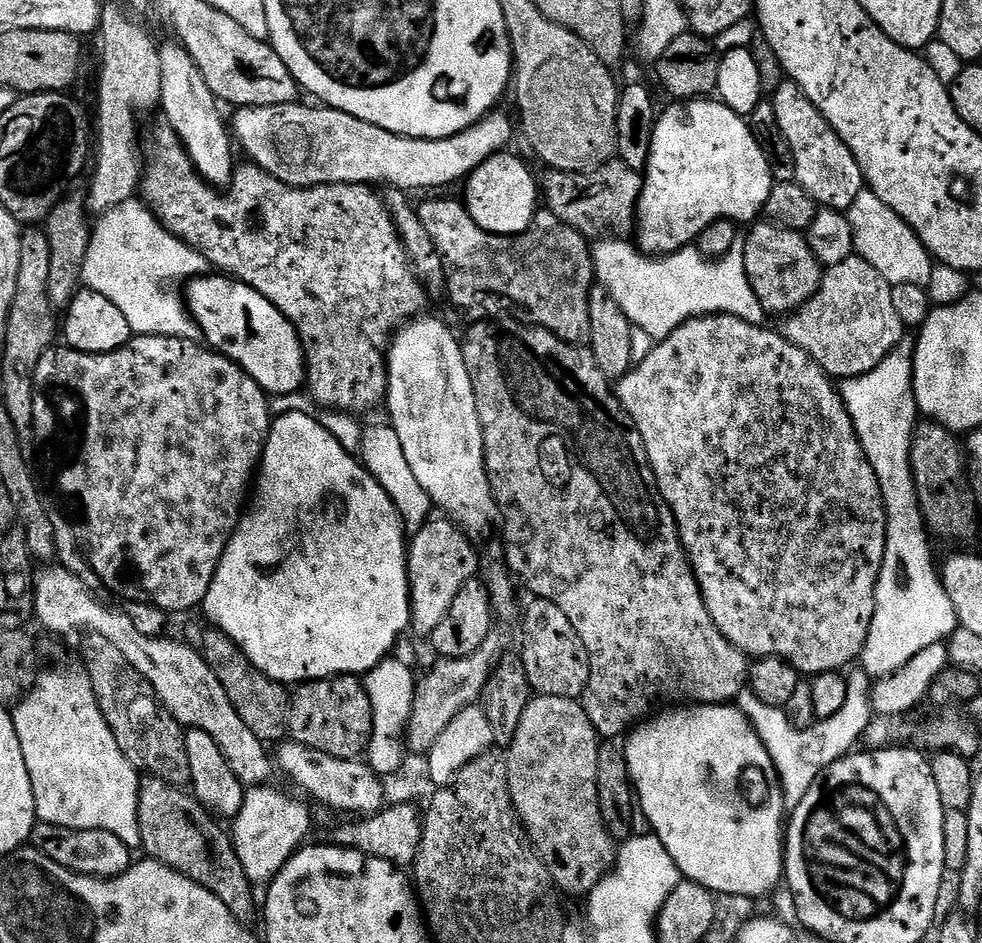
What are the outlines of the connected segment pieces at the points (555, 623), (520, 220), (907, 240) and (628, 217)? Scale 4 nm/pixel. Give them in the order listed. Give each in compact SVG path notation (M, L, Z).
M533 599L524 612L524 649L518 652L526 666L526 678L537 696L580 700L590 682L590 654L570 626L570 618L558 610L554 601Z
M508 150L498 152L486 162L482 162L482 166L474 169L463 185L463 188L465 188L462 202L467 206L470 218L474 218L474 222L478 222L478 226L482 226L482 230L486 230L495 236L517 236L522 234L531 226L532 220L538 211L538 205L536 205L538 180L532 177L531 170L518 157L511 156L510 153L511 151Z
M872 189L860 191L846 215L855 234L855 253L874 266L888 284L927 286L934 263L931 254L926 246L922 246L918 234L914 234L907 222L894 214L894 210L890 210L890 206L882 202Z
M613 158L598 172L557 172L547 173L549 176L542 180L542 196L548 199L547 211L554 213L566 226L578 230L588 241L623 240L631 237L636 230L636 204L644 190L644 177L636 172L626 162Z

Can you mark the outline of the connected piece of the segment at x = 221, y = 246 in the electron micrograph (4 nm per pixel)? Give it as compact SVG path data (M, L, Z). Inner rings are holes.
M161 126L156 132L156 141L152 144L152 156L150 152L150 159L147 161L142 177L142 199L166 228L170 229L178 239L185 240L191 248L198 249L215 269L227 274L233 280L241 280L243 284L258 290L258 294L266 297L296 328L306 357L306 388L317 405L324 410L349 414L361 414L360 412L366 411L367 408L376 408L379 404L381 407L385 403L388 394L388 361L384 351L389 347L394 333L401 327L402 322L417 319L425 311L423 308L427 306L430 299L429 293L413 272L412 263L408 261L408 256L404 252L400 231L397 230L396 222L392 219L392 211L389 210L385 197L379 196L376 192L379 191L367 184L319 184L313 188L295 188L274 178L269 172L251 162L244 162L241 168L239 165L232 173L232 183L227 185L226 190L220 191L213 185L207 184L198 175L196 167L192 165L192 160L188 156L188 151L184 149L184 143L167 126Z

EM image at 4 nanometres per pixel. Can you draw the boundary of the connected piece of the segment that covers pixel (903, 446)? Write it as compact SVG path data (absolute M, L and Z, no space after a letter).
M905 338L896 343L896 348L861 376L849 376L839 381L840 396L848 407L850 418L854 422L854 430L862 442L862 450L874 466L874 474L878 478L878 486L882 490L884 509L886 510L886 554L882 562L882 570L876 587L876 609L874 622L870 626L870 634L866 638L866 646L862 650L858 664L863 671L873 678L894 674L902 666L914 658L926 646L947 641L958 627L954 602L950 602L950 594L946 594L940 582L938 564L932 561L932 548L928 545L930 533L924 522L924 515L918 502L918 490L914 486L912 473L912 435L916 433L918 409L914 394L914 354L916 341Z

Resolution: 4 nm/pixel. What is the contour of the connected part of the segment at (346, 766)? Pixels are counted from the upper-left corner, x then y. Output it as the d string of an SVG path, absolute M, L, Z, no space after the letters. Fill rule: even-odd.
M291 738L285 739L277 748L280 749L274 752L275 767L279 771L281 768L302 791L309 792L318 803L326 804L338 812L354 812L350 814L375 814L385 807L385 781L363 759L334 758Z

